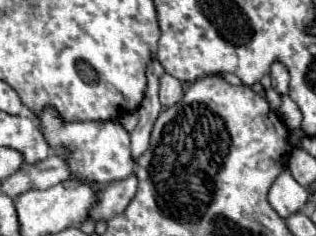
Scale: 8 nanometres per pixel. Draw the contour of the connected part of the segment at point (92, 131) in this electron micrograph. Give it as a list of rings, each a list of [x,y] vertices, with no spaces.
[[[45,108],[39,118],[41,130],[57,156],[65,158],[73,176],[87,182],[115,182],[133,174],[133,158],[129,150],[129,134],[117,120],[107,122],[63,122],[53,108]]]

